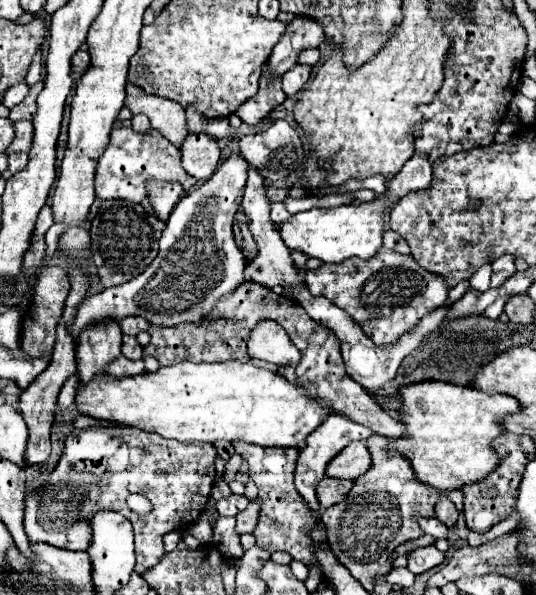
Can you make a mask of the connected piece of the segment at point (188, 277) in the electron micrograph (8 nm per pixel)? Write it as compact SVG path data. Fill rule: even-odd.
M232 154L206 184L186 194L174 206L166 222L166 230L160 238L160 252L154 262L134 280L88 296L76 308L74 320L68 324L72 338L78 340L80 332L90 324L108 320L120 322L128 316L142 316L158 326L176 326L182 322L200 324L222 296L244 284L242 252L234 242L232 222L242 204L246 166L240 154Z

